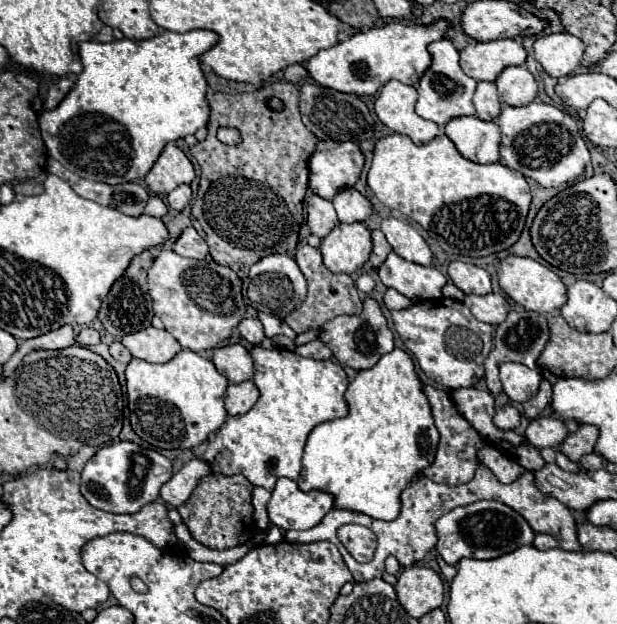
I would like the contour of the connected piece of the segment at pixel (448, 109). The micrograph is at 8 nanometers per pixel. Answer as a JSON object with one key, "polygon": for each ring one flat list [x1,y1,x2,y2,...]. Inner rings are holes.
{"polygon":[[441,39,429,45,429,53,433,57,431,67,425,71,425,75,419,81,419,103,417,103,417,115,423,119,429,119,443,127,449,119,461,117,461,115,475,115,475,107,471,103,477,81,463,73,459,67,459,51,453,47,449,39]]}

